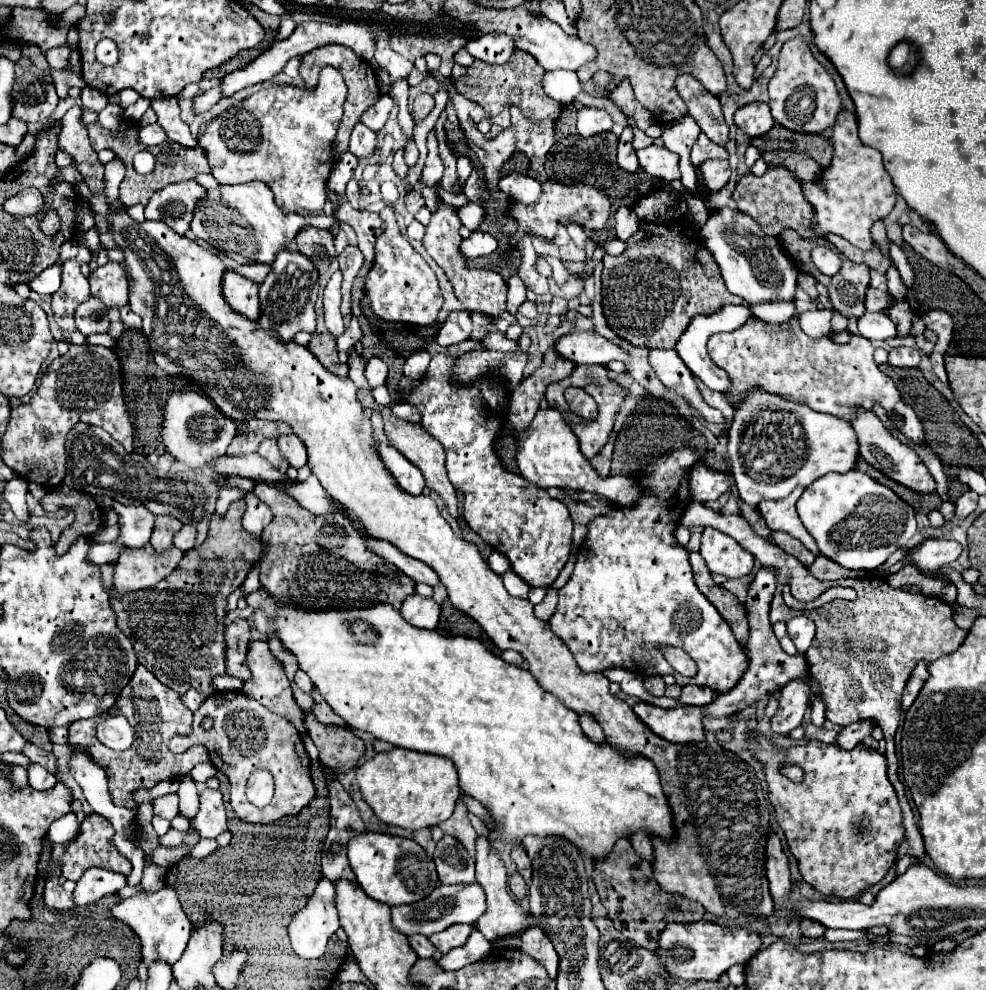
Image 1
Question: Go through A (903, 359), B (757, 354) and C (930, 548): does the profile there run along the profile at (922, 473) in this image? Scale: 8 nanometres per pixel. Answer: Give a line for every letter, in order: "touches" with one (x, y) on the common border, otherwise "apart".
A: apart
B: touches (858, 411)
C: apart

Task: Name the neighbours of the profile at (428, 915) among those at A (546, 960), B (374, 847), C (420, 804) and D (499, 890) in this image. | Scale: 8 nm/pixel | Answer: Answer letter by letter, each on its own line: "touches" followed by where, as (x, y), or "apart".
A: apart
B: touches (416, 901)
C: apart
D: touches (486, 900)

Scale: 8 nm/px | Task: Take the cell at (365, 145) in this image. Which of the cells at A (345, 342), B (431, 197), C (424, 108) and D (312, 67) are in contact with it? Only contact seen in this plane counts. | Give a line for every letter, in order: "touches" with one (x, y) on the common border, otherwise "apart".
A: apart
B: apart
C: apart
D: touches (350, 135)

